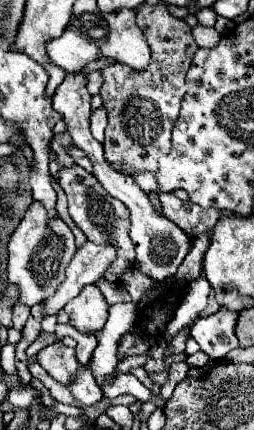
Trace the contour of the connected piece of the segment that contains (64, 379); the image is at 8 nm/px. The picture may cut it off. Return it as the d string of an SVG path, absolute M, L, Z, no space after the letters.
M52 344L44 348L38 354L38 362L54 380L62 382L64 386L70 386L76 372L82 368L82 364L76 360L74 348L66 348L64 344Z

